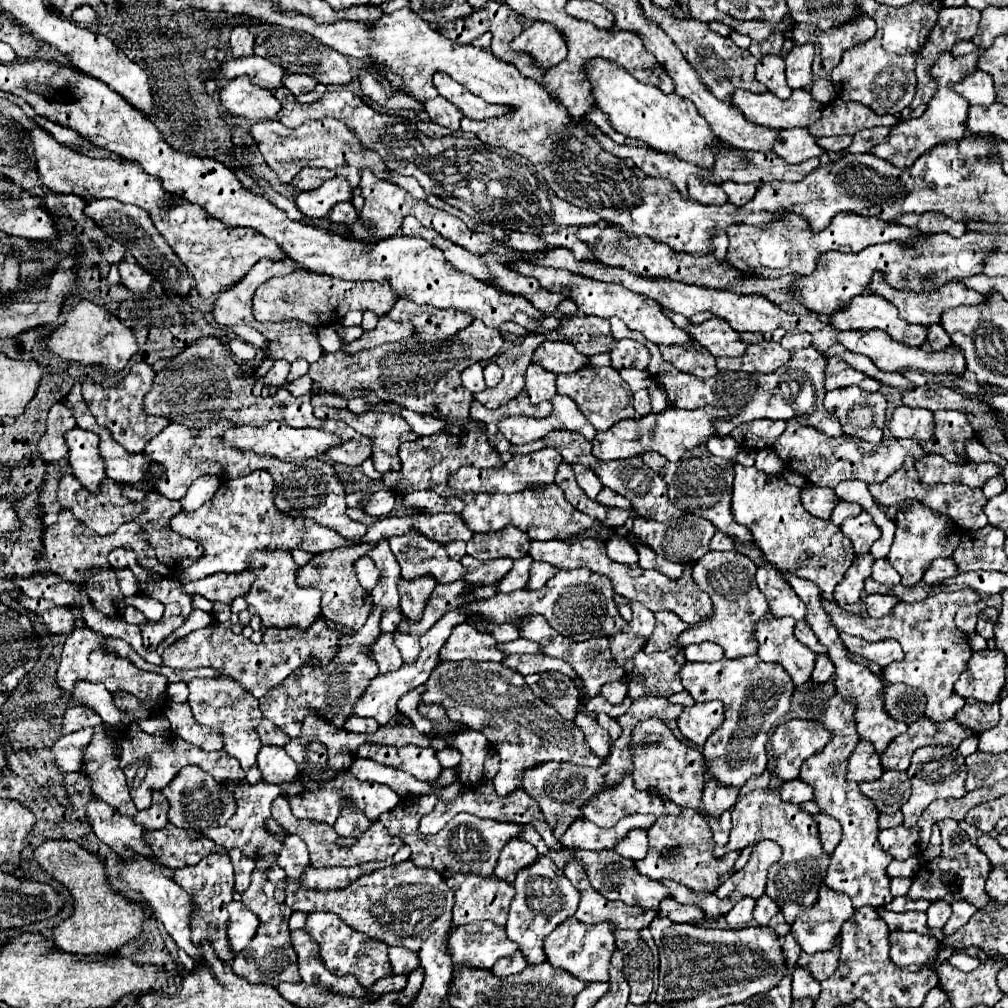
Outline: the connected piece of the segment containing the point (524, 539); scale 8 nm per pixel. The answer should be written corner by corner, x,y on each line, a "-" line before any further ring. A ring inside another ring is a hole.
504,526
496,532
474,534
472,540
466,544
466,554
478,560
492,560
492,558
522,558
528,554
530,538
514,526

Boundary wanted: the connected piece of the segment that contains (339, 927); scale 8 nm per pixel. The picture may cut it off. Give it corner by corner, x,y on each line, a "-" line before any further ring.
312,912
306,920
304,930
308,930
308,934
318,942
320,956
332,974
338,974
338,976
352,974
362,986
370,988
376,980
392,972
388,952
386,952
388,946
380,940
372,940
362,932
350,928
348,924
344,924
344,920
340,920
340,916
332,912

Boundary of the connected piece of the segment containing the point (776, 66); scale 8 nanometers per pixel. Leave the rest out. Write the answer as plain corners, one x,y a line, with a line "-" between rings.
762,56
756,64
756,80
762,82
772,94
780,98
788,98
792,90
786,84
784,76
784,58
782,56

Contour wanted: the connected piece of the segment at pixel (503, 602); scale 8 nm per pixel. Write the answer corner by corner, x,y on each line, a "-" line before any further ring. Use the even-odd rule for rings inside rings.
576,568
568,572
558,572
554,578
550,578
544,588
540,590
516,590
512,594
496,594
488,600
472,602
470,614
478,614
482,618
492,620
494,624
502,624
520,616
528,614
542,614
550,626
560,632
562,636
570,636
574,640
594,638
594,636
614,636
616,632
632,632
634,636
648,638
654,630
654,614
644,608
642,604
636,604
636,600
630,602
632,608
632,620
624,620
620,616
618,604
614,602
614,588
612,580
608,576
600,576
588,568

